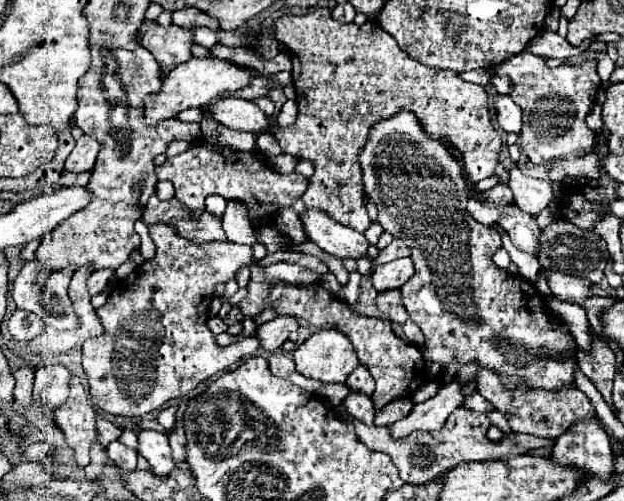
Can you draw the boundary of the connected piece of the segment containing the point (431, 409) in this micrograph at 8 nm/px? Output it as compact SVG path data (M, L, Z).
M453 381L449 385L443 385L433 399L415 405L413 411L405 419L389 425L391 437L393 439L403 439L411 431L415 431L415 429L425 429L425 431L441 429L445 425L447 417L459 405L463 405L463 397L461 397L461 391L459 389L461 389L461 383L459 381Z

